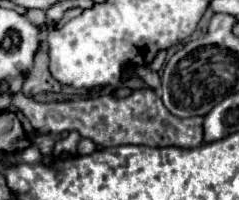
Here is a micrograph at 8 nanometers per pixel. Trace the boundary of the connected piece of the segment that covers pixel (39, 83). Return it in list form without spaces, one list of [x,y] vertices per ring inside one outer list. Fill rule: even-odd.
[[[45,41],[39,43],[39,49],[35,53],[35,63],[33,69],[23,85],[23,93],[33,97],[39,93],[39,89],[57,89],[61,87],[49,73],[49,45]]]

